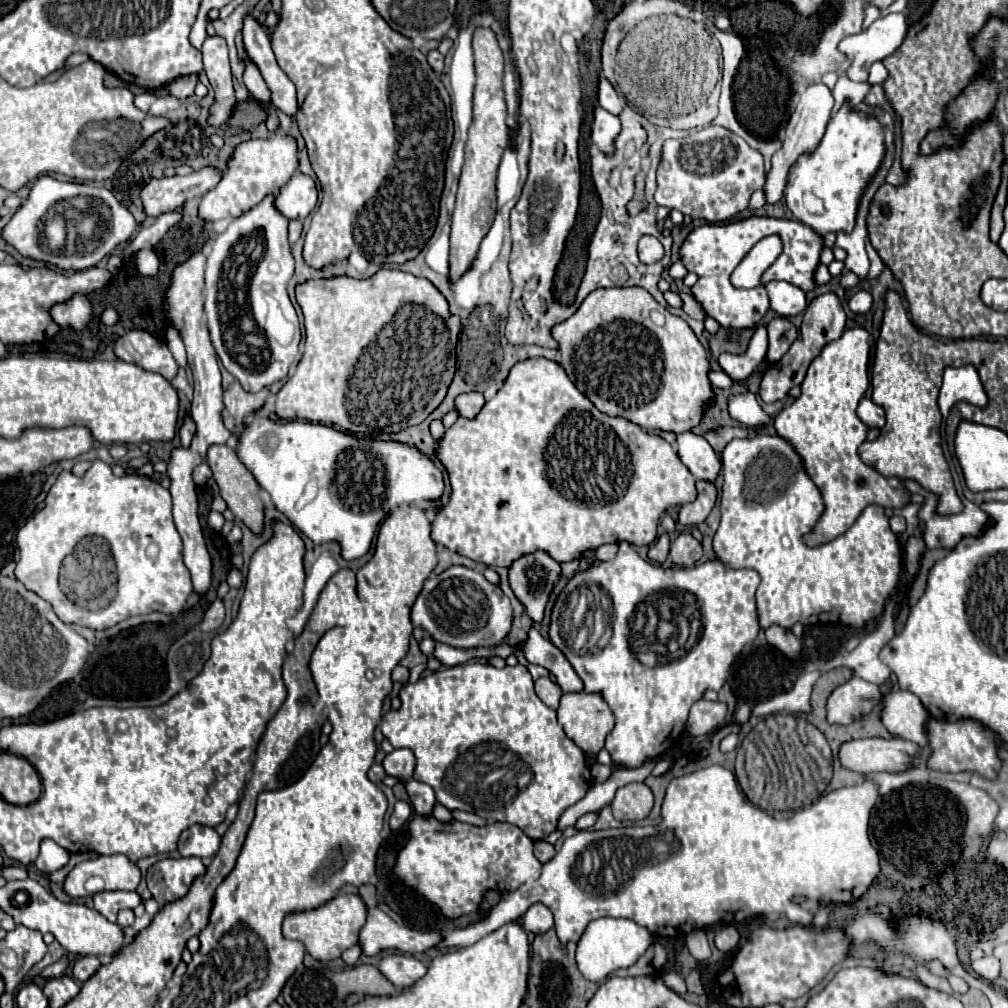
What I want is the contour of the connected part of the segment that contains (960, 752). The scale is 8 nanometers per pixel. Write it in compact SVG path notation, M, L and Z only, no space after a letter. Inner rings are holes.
M931 720L929 726L929 742L933 748L933 756L929 758L929 766L933 770L941 772L979 772L985 778L997 776L997 768L1001 768L1001 760L997 760L997 742L999 738L983 728L975 720L963 720L963 722L943 722L943 720Z

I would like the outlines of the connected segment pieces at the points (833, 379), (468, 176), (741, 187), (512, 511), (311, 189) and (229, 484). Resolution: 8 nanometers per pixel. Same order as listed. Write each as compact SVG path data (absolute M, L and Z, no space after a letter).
M849 328L839 340L827 344L813 360L801 384L801 396L775 416L775 432L785 438L801 456L805 472L821 492L825 510L815 528L805 536L807 546L821 546L847 532L869 504L883 508L903 508L911 494L901 478L885 478L873 466L863 464L859 446L865 442L867 426L855 414L863 398L869 378L869 332L865 328Z
M477 28L473 34L475 52L475 96L473 96L473 122L469 128L469 138L465 144L465 166L459 178L459 192L453 210L451 224L451 280L457 280L469 264L473 264L483 236L489 232L497 214L497 194L495 180L503 150L509 142L509 128L505 124L507 106L503 92L503 52L489 28Z
M709 126L681 140L667 140L663 144L661 162L657 168L655 202L669 210L679 210L691 218L705 222L727 222L749 204L755 190L765 184L763 156L749 148L745 140L733 136L727 128Z
M531 358L525 362L517 362L511 368L501 390L495 394L493 400L489 400L483 406L483 410L479 412L477 418L473 418L473 420L459 418L451 428L445 430L443 440L437 442L437 454L439 454L441 462L445 464L449 478L451 478L451 498L437 512L431 538L435 544L443 544L445 548L449 548L461 556L467 556L475 562L481 562L485 566L507 566L509 568L521 556L533 554L537 550L547 552L553 560L557 560L561 564L561 562L579 560L583 556L583 552L597 550L599 546L609 544L609 542L623 542L625 540L625 542L635 544L635 546L649 546L657 538L659 516L669 506L683 506L683 504L693 502L697 498L695 476L685 468L685 464L681 464L677 452L671 448L671 444L667 440L643 432L643 428L639 428L637 424L633 424L629 420L613 418L613 416L599 412L593 406L593 402L575 388L575 384L569 380L565 370L557 362L551 362L545 358Z
M297 172L275 196L275 208L287 220L305 220L317 206L317 186L311 176Z
M215 444L207 450L207 464L213 472L213 478L217 480L221 488L221 496L227 502L227 508L239 518L255 536L263 534L263 518L265 518L265 504L259 496L259 484L253 478L253 474L245 468L245 464L237 458L237 452L225 444Z

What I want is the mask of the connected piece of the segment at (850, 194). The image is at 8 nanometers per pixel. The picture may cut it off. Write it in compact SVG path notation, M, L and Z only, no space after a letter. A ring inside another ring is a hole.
M847 106L833 114L817 152L813 152L813 156L801 156L789 172L785 202L793 216L813 228L819 236L829 232L849 234L857 214L857 200L861 198L869 176L877 172L885 156L883 136L883 126L875 118L867 118Z

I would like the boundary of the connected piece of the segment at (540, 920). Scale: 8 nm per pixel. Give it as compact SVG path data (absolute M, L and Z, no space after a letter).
M533 904L523 916L523 928L533 934L545 934L553 928L553 914L545 904Z

